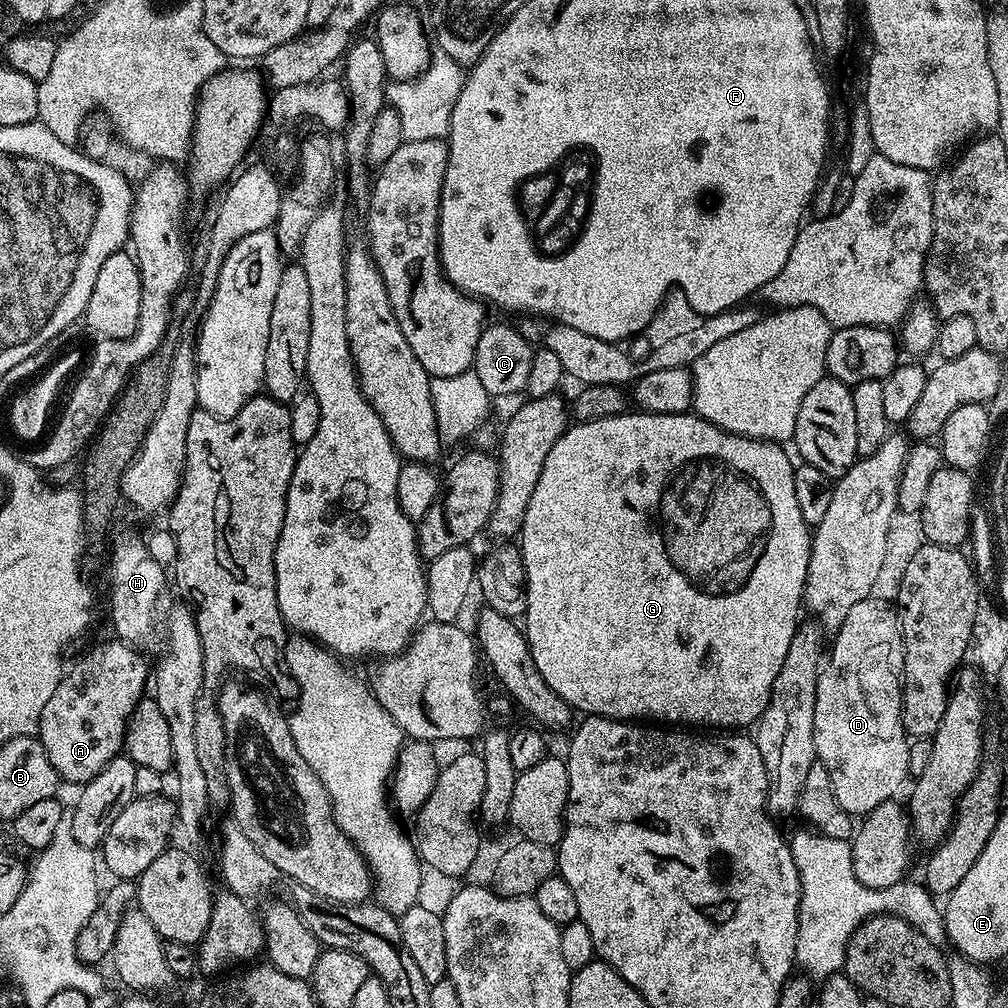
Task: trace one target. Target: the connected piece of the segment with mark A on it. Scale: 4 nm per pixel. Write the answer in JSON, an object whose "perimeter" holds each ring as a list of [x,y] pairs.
{"perimeter":[[[112,638],[101,648],[90,649],[69,672],[67,669],[60,677],[58,690],[50,694],[50,702],[46,702],[42,710],[38,737],[61,781],[69,780],[75,786],[83,786],[94,778],[94,774],[98,774],[98,770],[102,770],[102,766],[106,766],[106,762],[121,755],[128,719],[138,702],[145,699],[144,687],[150,684],[150,666],[148,670],[147,664],[135,652],[133,645]]]}

